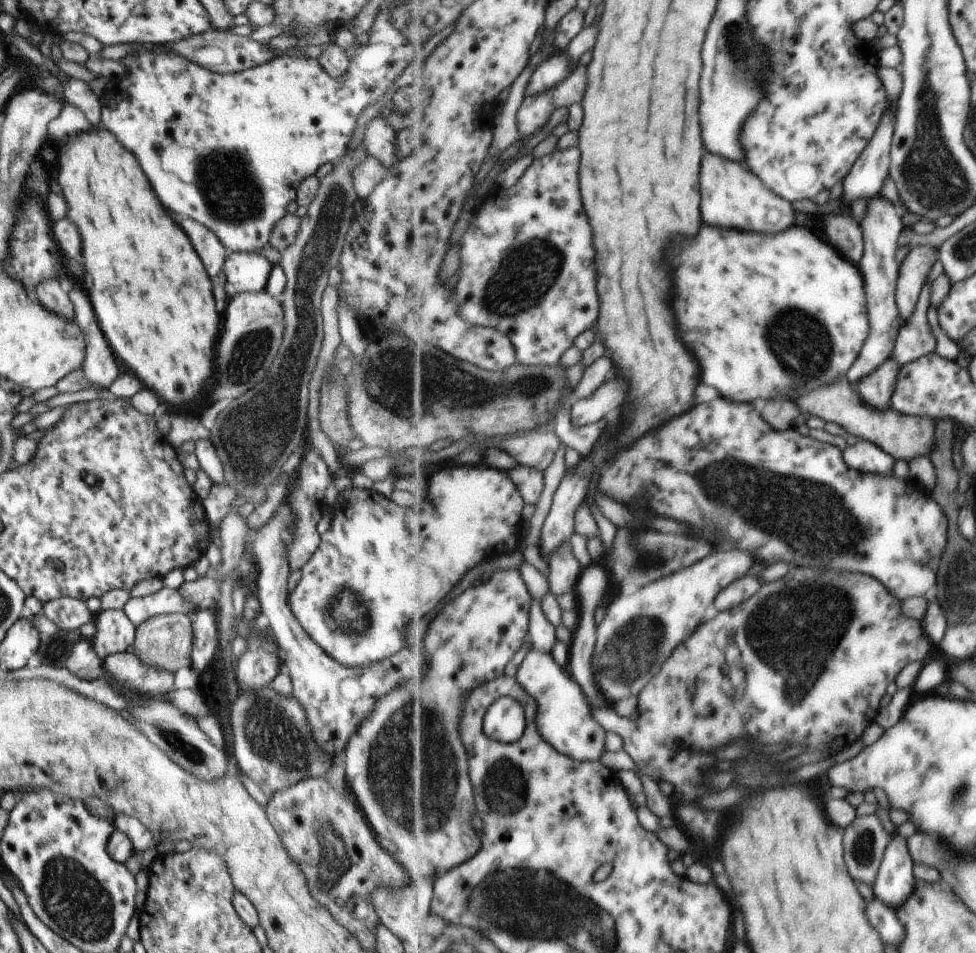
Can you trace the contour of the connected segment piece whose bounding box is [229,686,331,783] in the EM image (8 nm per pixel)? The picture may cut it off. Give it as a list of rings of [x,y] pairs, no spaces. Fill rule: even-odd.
[[[269,686],[260,691],[239,692],[235,701],[231,703],[229,722],[233,732],[233,744],[237,746],[233,761],[239,772],[247,772],[247,766],[243,766],[247,750],[251,750],[251,754],[255,754],[257,758],[261,756],[277,764],[285,772],[285,782],[287,778],[289,782],[293,780],[295,783],[295,780],[324,776],[331,768],[331,764],[326,764],[326,759],[314,746],[299,703],[293,697],[289,699],[277,695]],[[257,746],[265,750],[257,750]]]

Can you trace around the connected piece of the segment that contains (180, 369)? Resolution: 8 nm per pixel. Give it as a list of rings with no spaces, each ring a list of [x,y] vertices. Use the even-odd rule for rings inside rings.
[[[101,126],[67,138],[59,150],[57,184],[67,204],[65,216],[81,236],[85,258],[81,266],[91,280],[88,296],[108,347],[139,378],[143,387],[158,396],[161,404],[177,403],[178,410],[181,405],[185,409],[180,402],[195,398],[211,378],[213,346],[219,334],[211,284],[187,236],[157,202],[135,156]]]

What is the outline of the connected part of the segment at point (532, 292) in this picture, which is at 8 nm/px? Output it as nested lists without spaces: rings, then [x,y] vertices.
[[[571,148],[553,152],[532,161],[511,188],[487,199],[465,232],[463,238],[463,274],[457,284],[461,316],[471,326],[493,326],[509,335],[516,346],[517,362],[525,365],[558,365],[576,338],[593,328],[601,314],[597,292],[595,242],[589,216],[581,196],[581,150]]]

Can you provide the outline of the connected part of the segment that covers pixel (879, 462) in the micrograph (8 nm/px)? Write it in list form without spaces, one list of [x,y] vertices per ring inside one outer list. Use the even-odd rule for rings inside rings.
[[[858,439],[853,445],[847,445],[843,451],[848,465],[854,469],[887,476],[893,474],[895,457],[868,440]]]

